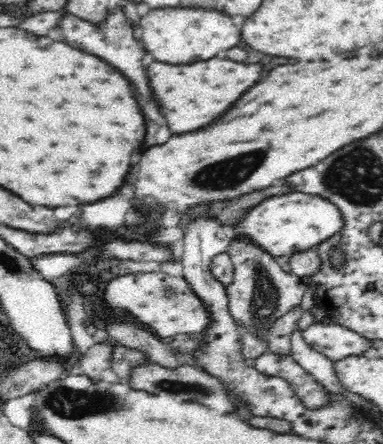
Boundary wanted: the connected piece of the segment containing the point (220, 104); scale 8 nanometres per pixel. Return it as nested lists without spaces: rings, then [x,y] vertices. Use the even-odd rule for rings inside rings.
[[[212,57],[208,61],[196,61],[192,65],[166,65],[152,63],[152,85],[168,109],[168,125],[174,133],[192,133],[206,129],[214,121],[222,119],[238,99],[242,99],[258,81],[262,81],[262,63],[238,63],[232,59]]]

